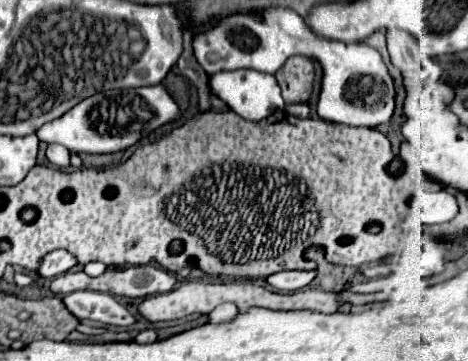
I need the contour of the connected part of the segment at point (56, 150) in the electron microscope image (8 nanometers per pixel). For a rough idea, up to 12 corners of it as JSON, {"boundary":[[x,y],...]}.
{"boundary":[[48,145],[48,161],[70,167],[70,151],[62,145]]}

